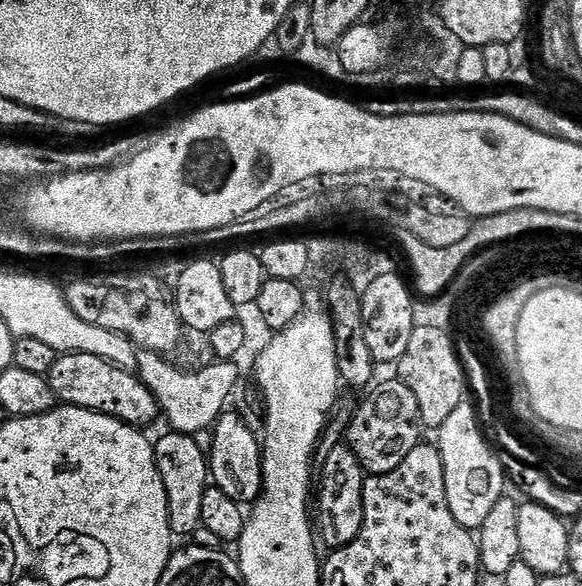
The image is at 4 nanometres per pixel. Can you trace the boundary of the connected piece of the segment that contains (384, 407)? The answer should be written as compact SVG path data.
M400 379L392 380L383 382L381 386L378 384L372 390L373 398L363 402L349 419L347 447L369 475L395 471L395 467L399 467L399 463L403 463L403 459L407 459L407 455L411 455L411 451L415 451L415 447L423 441L415 391L411 391L411 387L404 385Z

